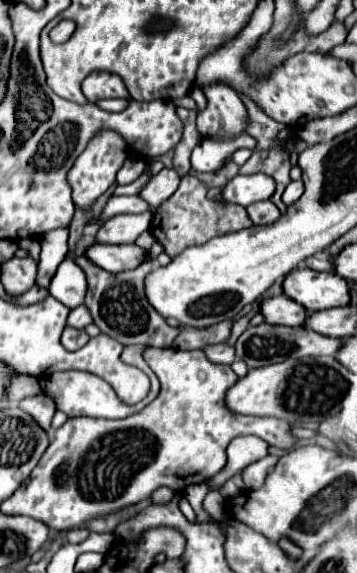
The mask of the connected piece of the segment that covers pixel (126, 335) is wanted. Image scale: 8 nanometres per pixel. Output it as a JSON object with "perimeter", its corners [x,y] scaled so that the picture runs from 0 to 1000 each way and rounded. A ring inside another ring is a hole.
{"perimeter":[[[261,408],[232,412],[232,415],[216,422],[216,440],[210,440],[210,447],[199,447],[199,450],[210,450],[210,457],[221,457],[221,464],[227,464],[232,475],[244,478],[244,496],[249,496],[249,503],[244,503],[244,517],[238,517],[238,534],[249,538],[249,545],[255,545],[255,551],[261,551],[261,565],[272,565],[289,583],[311,586],[317,593],[339,597],[345,604],[395,600],[395,604],[473,607],[473,604],[485,600],[485,593],[490,593],[490,586],[496,586],[501,576],[496,576],[496,572],[479,572],[479,569],[462,562],[462,555],[451,555],[451,551],[423,538],[423,531],[412,527],[412,520],[406,520],[406,513],[401,513],[401,485],[406,485],[440,461],[423,454],[423,457],[401,457],[401,461],[384,464],[378,471],[356,471],[356,475],[339,475],[339,478],[311,478],[311,475],[300,475],[300,471],[289,471],[289,468],[277,468],[277,464],[266,464],[266,461],[238,447],[244,433],[249,433],[261,422],[266,422],[266,412],[261,412]]]}

